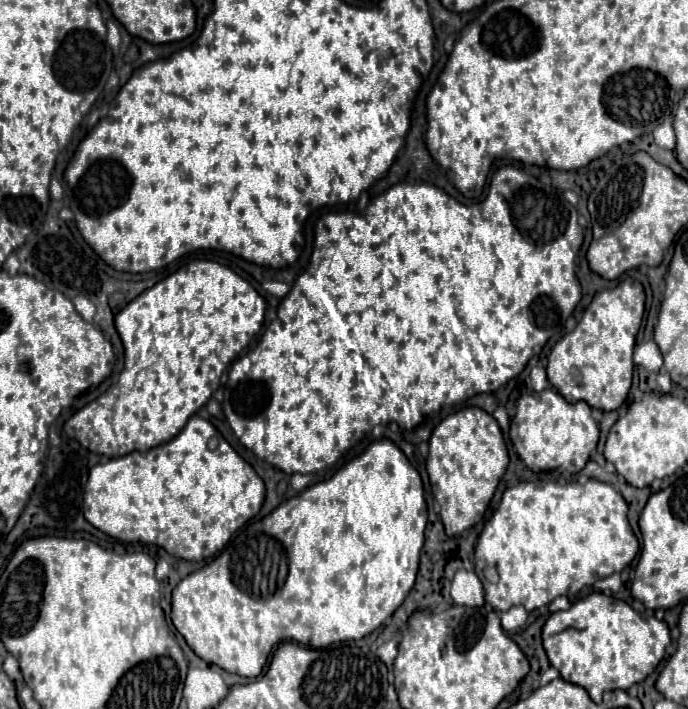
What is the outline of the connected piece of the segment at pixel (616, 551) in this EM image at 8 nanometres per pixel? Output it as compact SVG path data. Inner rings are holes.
M592 478L586 484L540 480L520 482L508 488L502 494L498 510L484 524L484 530L476 544L476 574L484 584L486 602L498 612L504 612L512 606L524 606L528 612L532 612L534 608L550 604L558 596L576 594L584 586L592 586L598 578L620 572L638 554L638 540L628 524L626 512L628 506L622 494L610 484ZM486 564L498 570L500 580L496 584L490 584L482 576L482 568Z

